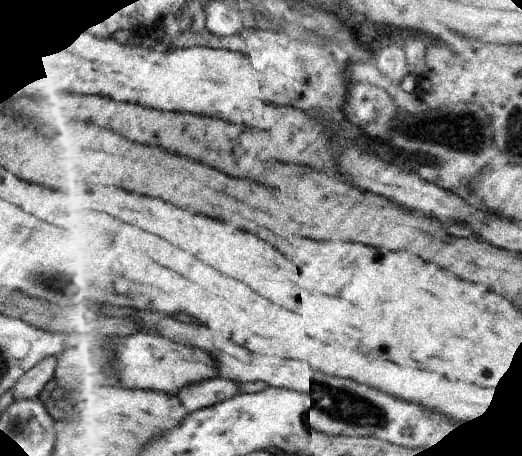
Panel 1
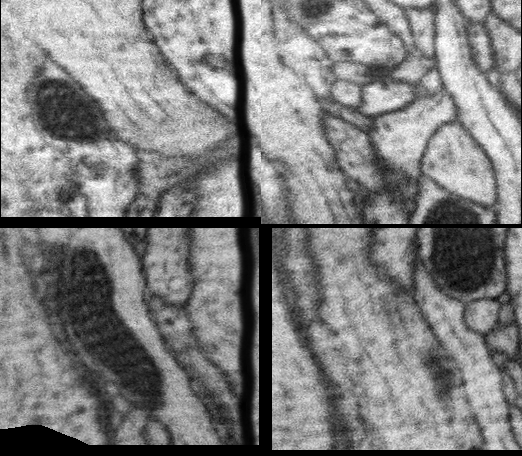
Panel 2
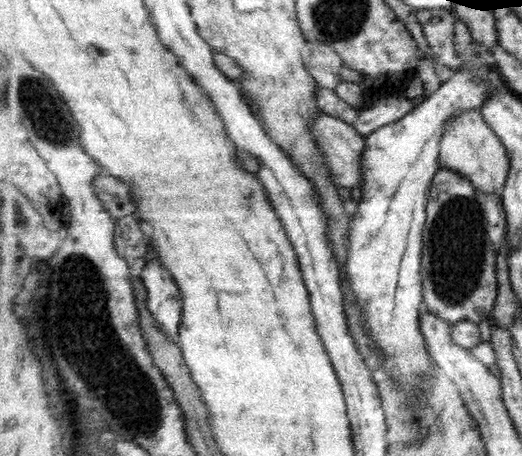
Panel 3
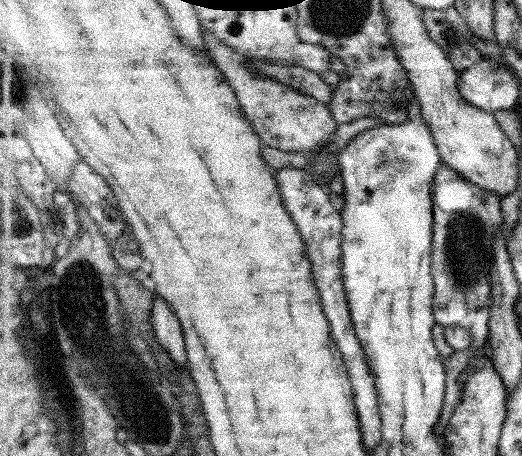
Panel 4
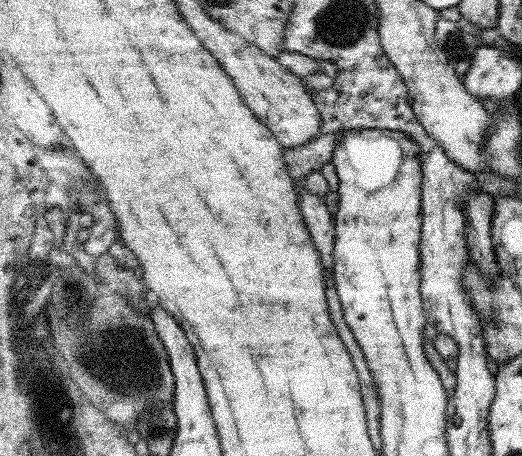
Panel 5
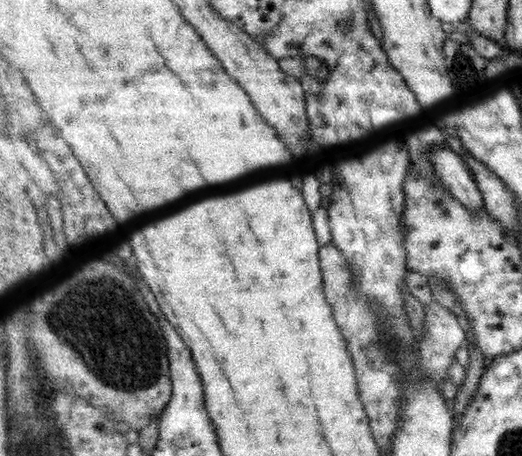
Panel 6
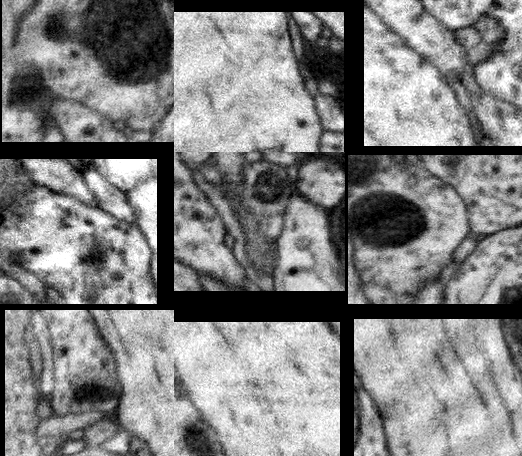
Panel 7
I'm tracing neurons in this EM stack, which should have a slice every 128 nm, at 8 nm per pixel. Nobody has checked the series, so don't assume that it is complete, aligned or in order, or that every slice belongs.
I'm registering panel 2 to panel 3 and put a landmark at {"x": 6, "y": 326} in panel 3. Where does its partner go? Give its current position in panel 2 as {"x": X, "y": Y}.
{"x": 16, "y": 310}

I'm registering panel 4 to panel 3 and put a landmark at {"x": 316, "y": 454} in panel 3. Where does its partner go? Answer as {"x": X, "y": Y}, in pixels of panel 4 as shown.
{"x": 313, "y": 447}

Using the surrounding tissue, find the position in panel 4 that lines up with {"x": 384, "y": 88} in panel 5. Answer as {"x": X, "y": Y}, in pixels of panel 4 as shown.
{"x": 382, "y": 83}

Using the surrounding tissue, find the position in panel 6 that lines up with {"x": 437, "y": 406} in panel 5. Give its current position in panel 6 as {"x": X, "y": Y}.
{"x": 434, "y": 388}

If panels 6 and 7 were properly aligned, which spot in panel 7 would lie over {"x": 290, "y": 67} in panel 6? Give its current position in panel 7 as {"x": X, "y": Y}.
{"x": 473, "y": 40}

